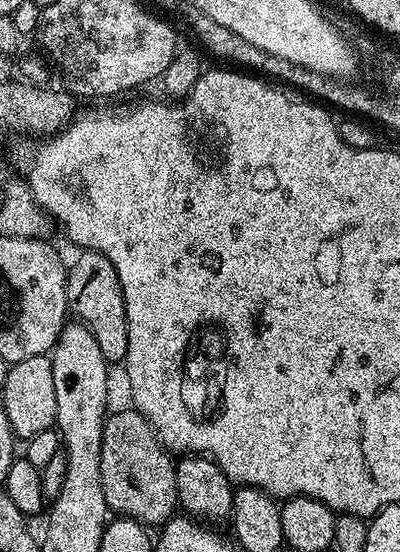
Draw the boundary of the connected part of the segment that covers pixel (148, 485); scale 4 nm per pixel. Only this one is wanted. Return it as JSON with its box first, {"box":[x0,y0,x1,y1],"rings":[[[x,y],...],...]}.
{"box":[99,406,179,526],"rings":[[[126,406],[122,412],[110,411],[106,415],[99,474],[105,507],[110,513],[126,520],[138,520],[146,526],[161,526],[172,520],[179,508],[176,469],[174,457],[162,446],[153,427],[136,408]]]}

